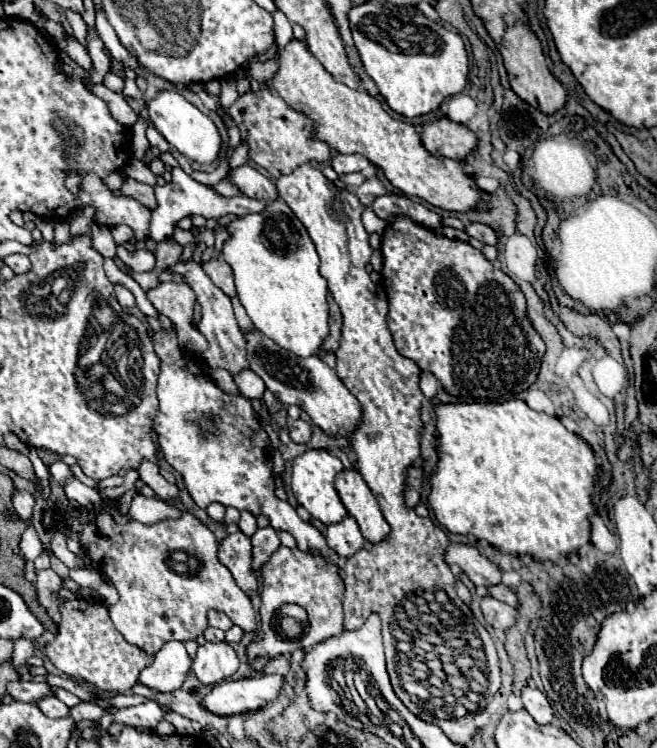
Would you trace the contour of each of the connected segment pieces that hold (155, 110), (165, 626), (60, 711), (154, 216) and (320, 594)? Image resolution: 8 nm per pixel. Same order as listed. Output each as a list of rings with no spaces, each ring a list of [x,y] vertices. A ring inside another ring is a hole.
[[[161,91],[159,97],[145,103],[145,113],[147,119],[155,125],[155,129],[169,141],[169,145],[175,147],[185,157],[189,157],[191,161],[211,165],[219,157],[221,135],[215,123],[205,113],[201,113],[195,105],[191,105],[183,95],[175,91]]]
[[[173,501],[171,505],[179,507],[183,511],[183,517],[177,521],[165,519],[151,527],[131,519],[131,515],[121,515],[113,503],[107,503],[107,507],[99,513],[83,511],[81,515],[81,519],[87,523],[85,531],[79,535],[81,547],[99,569],[107,569],[105,575],[113,581],[113,585],[119,591],[119,601],[109,607],[109,615],[117,631],[125,637],[127,643],[141,647],[149,655],[155,655],[167,641],[195,641],[197,637],[201,637],[207,627],[209,609],[225,613],[245,633],[257,633],[259,625],[255,619],[251,599],[237,587],[231,571],[219,561],[215,535],[193,515],[189,515],[179,501]]]
[[[45,697],[43,701],[37,701],[37,707],[51,719],[57,719],[57,717],[69,717],[69,707],[59,701],[57,697]]]
[[[173,169],[171,171],[171,183],[165,185],[155,185],[155,197],[157,197],[157,209],[151,211],[151,225],[149,225],[149,237],[155,241],[165,241],[173,237],[173,227],[175,223],[179,223],[179,219],[187,217],[187,215],[203,215],[205,219],[211,217],[223,217],[227,213],[235,213],[235,215],[249,215],[249,213],[263,213],[265,211],[265,203],[255,201],[251,197],[239,195],[239,197],[221,197],[217,191],[193,181],[183,169]]]
[[[279,545],[279,549],[269,557],[263,565],[263,587],[261,587],[261,639],[247,647],[247,655],[251,661],[259,655],[287,655],[295,649],[309,649],[315,643],[321,643],[329,637],[335,637],[343,631],[343,593],[345,585],[341,581],[339,569],[335,565],[327,565],[321,557],[313,553],[303,553],[297,547],[289,549]],[[285,603],[299,605],[307,611],[307,627],[301,637],[287,639],[283,631],[277,631],[275,617],[279,607]]]

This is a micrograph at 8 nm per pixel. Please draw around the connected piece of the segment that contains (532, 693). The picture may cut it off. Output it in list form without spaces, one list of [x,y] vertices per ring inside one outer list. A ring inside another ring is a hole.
[[[527,685],[521,691],[521,699],[525,703],[525,709],[529,711],[529,715],[539,723],[539,725],[551,725],[555,721],[553,709],[549,705],[549,699],[533,685]]]

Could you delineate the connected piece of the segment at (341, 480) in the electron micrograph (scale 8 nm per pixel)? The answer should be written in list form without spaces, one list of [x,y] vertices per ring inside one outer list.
[[[345,469],[335,479],[335,487],[337,487],[337,493],[339,493],[345,509],[349,511],[349,515],[357,519],[363,537],[367,541],[371,541],[373,545],[385,541],[385,537],[391,533],[391,527],[385,521],[373,493],[371,493],[369,485],[363,481],[363,477],[357,471]]]

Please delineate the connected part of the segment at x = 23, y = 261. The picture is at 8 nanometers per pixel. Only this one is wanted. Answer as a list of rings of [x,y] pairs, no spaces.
[[[7,255],[2,261],[9,266],[16,275],[24,274],[31,269],[31,262],[27,255]]]

